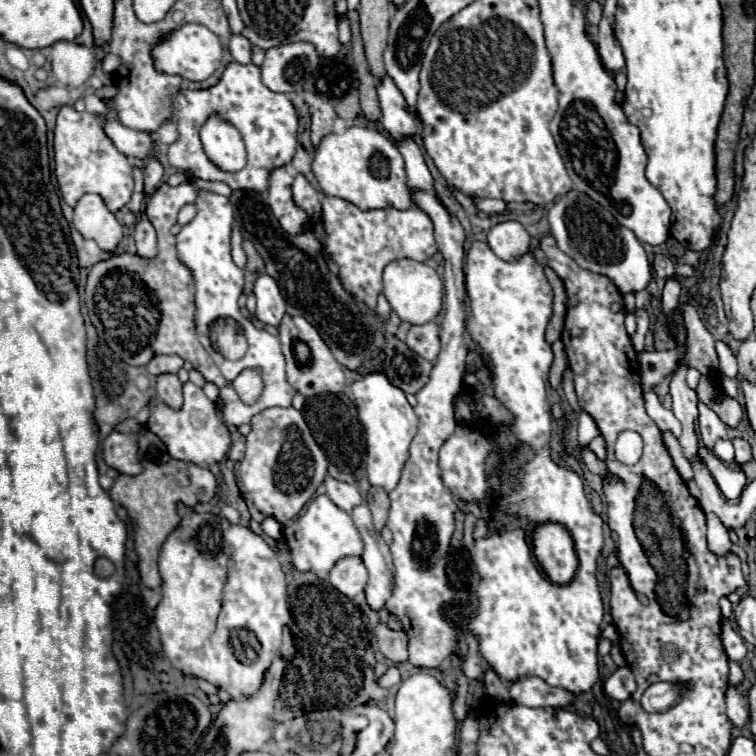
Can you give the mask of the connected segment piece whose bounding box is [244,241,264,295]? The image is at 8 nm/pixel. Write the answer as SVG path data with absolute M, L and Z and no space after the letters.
M244 241L244 251L246 251L246 255L248 255L248 265L246 265L246 269L244 269L244 275L246 275L244 293L250 295L256 277L258 277L260 273L264 273L264 261L262 261L262 257L256 253L256 247L254 247L250 241Z

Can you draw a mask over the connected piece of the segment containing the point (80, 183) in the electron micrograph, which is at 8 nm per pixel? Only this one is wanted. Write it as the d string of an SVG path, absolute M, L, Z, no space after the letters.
M74 107L60 109L54 129L54 161L54 173L60 193L70 207L74 207L86 193L100 195L112 213L116 213L130 201L134 187L132 167L128 165L128 159L108 139L102 121L96 115L88 111L80 113Z

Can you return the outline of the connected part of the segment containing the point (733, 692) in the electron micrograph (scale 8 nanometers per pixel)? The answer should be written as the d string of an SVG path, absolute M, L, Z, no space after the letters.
M728 685L728 691L726 691L726 713L736 727L742 727L748 721L748 707L746 707L744 695L734 685Z

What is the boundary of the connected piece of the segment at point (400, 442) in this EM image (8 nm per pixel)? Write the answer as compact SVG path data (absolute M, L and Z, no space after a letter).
M370 373L352 383L352 395L358 409L360 423L366 431L366 473L374 487L382 487L384 491L392 491L402 475L404 463L408 459L408 447L412 437L416 435L418 417L414 409L406 401L406 395L394 387L384 373Z

